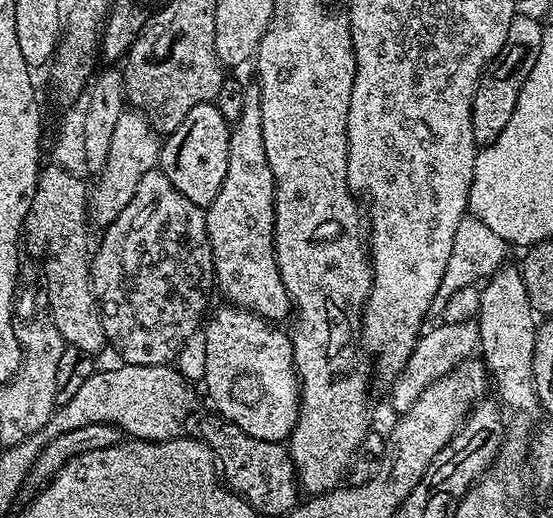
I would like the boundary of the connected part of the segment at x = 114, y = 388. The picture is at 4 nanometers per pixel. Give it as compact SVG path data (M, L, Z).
M121 363L119 367L108 368L105 372L93 371L92 376L86 378L86 383L78 389L78 394L74 394L74 398L70 398L70 402L57 407L43 430L24 440L28 443L30 463L36 461L47 440L53 440L58 438L58 434L66 434L66 430L78 430L78 426L86 426L87 424L116 424L121 433L128 435L129 432L129 437L138 440L174 440L183 433L180 431L184 428L184 411L188 408L189 385L175 367L162 364L138 366L126 363Z

